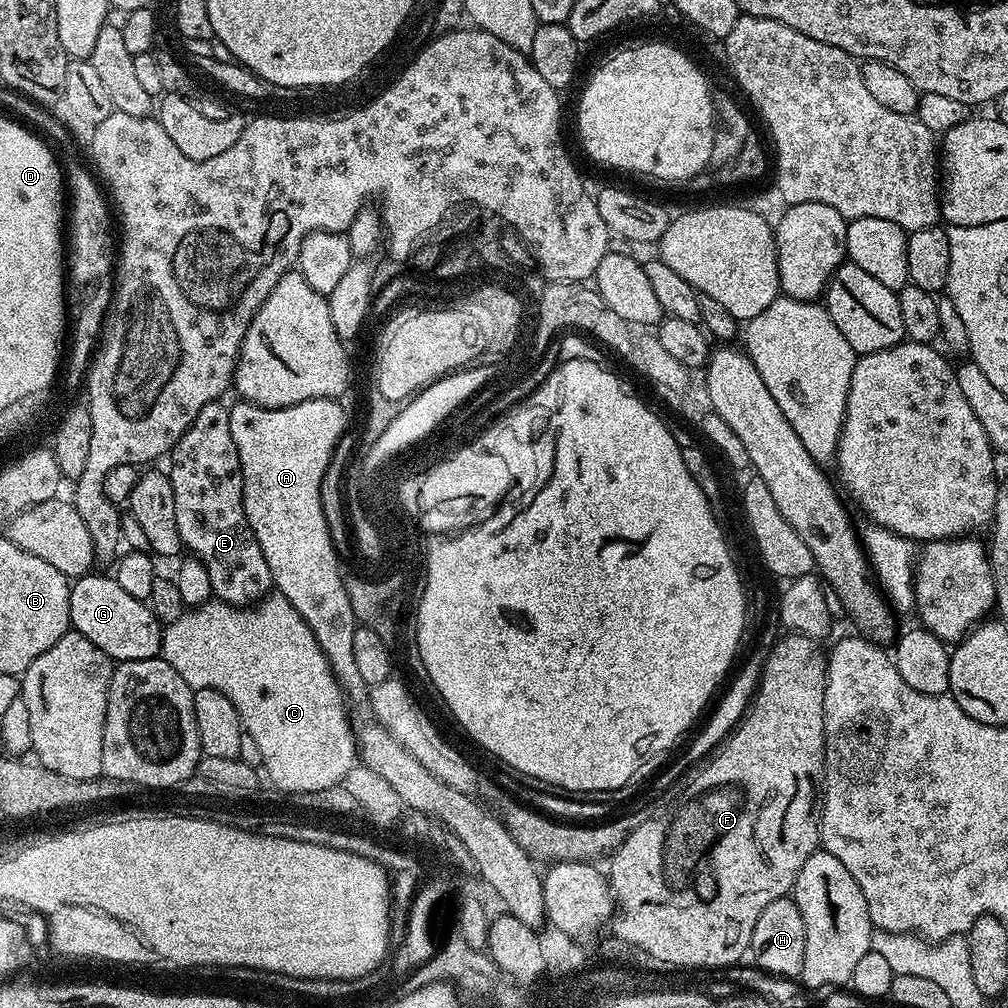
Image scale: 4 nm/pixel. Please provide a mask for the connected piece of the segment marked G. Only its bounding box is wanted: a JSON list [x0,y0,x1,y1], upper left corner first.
[68,574,162,662]

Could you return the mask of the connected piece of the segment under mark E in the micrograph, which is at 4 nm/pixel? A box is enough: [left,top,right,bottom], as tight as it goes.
[167,401,273,607]

